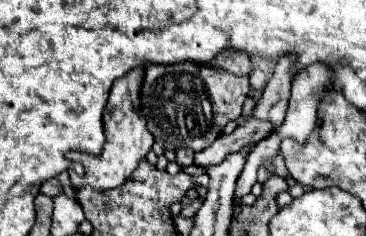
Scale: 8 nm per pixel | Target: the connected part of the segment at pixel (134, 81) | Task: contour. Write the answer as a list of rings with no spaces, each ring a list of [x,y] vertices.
[[[137,66],[131,72],[127,72],[121,80],[113,82],[111,94],[109,94],[109,102],[105,106],[103,112],[103,130],[105,130],[105,144],[101,154],[87,154],[87,152],[69,152],[67,158],[71,158],[71,164],[79,164],[83,168],[83,172],[77,174],[77,170],[71,166],[69,168],[69,176],[71,176],[71,184],[73,188],[79,186],[93,186],[99,190],[111,190],[117,188],[119,184],[123,184],[127,180],[127,176],[137,168],[137,164],[147,156],[147,152],[153,146],[153,136],[147,130],[147,122],[143,116],[139,116],[133,108],[139,108],[141,100],[139,100],[139,92],[141,92],[141,84],[143,84],[143,76],[145,76],[145,66]]]

